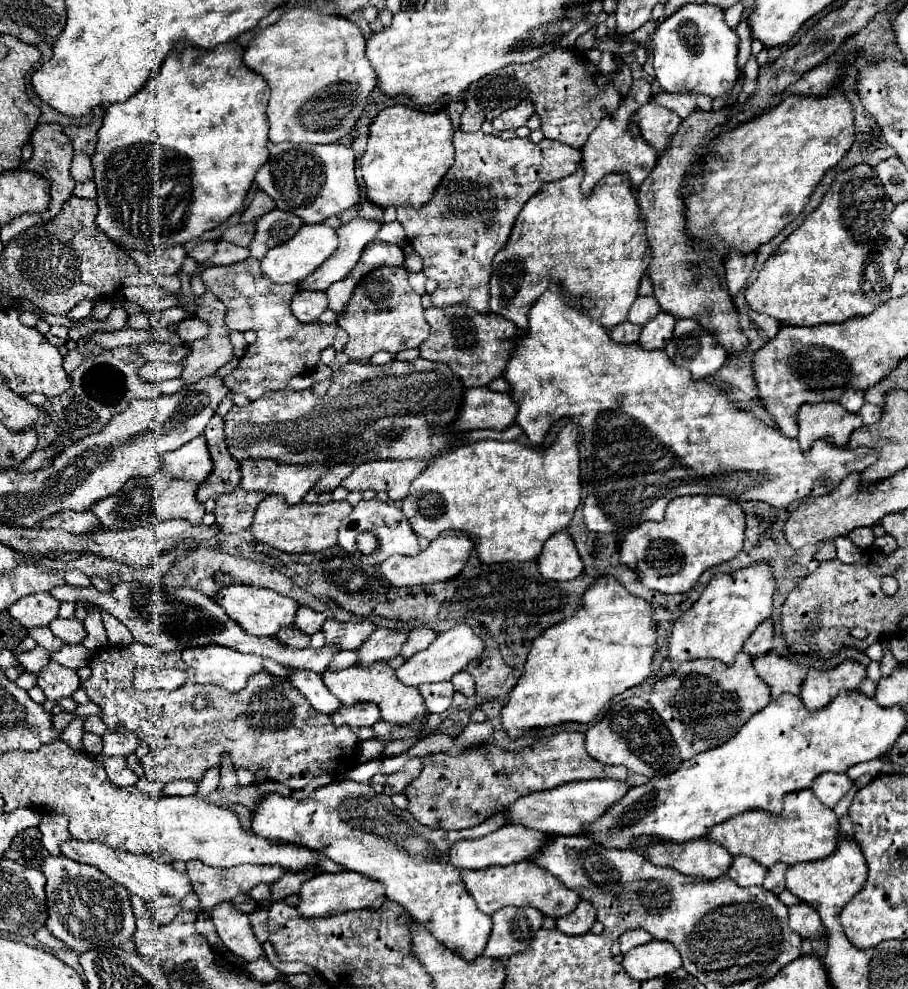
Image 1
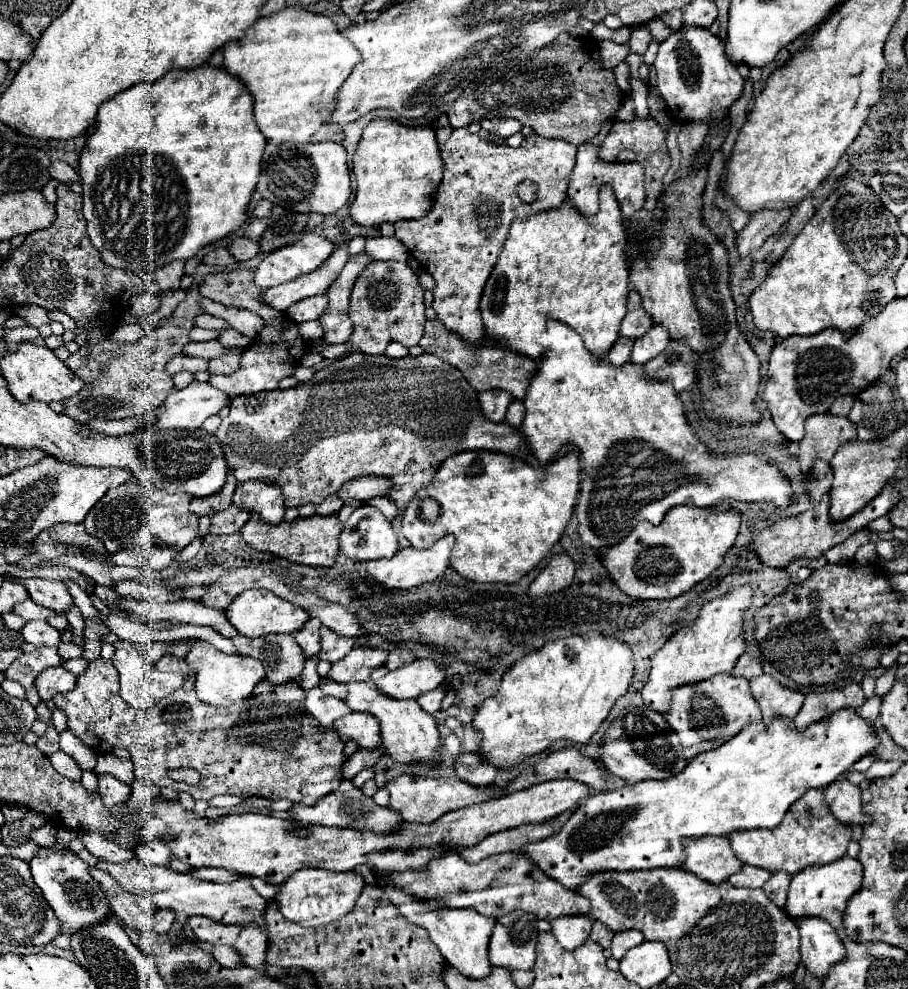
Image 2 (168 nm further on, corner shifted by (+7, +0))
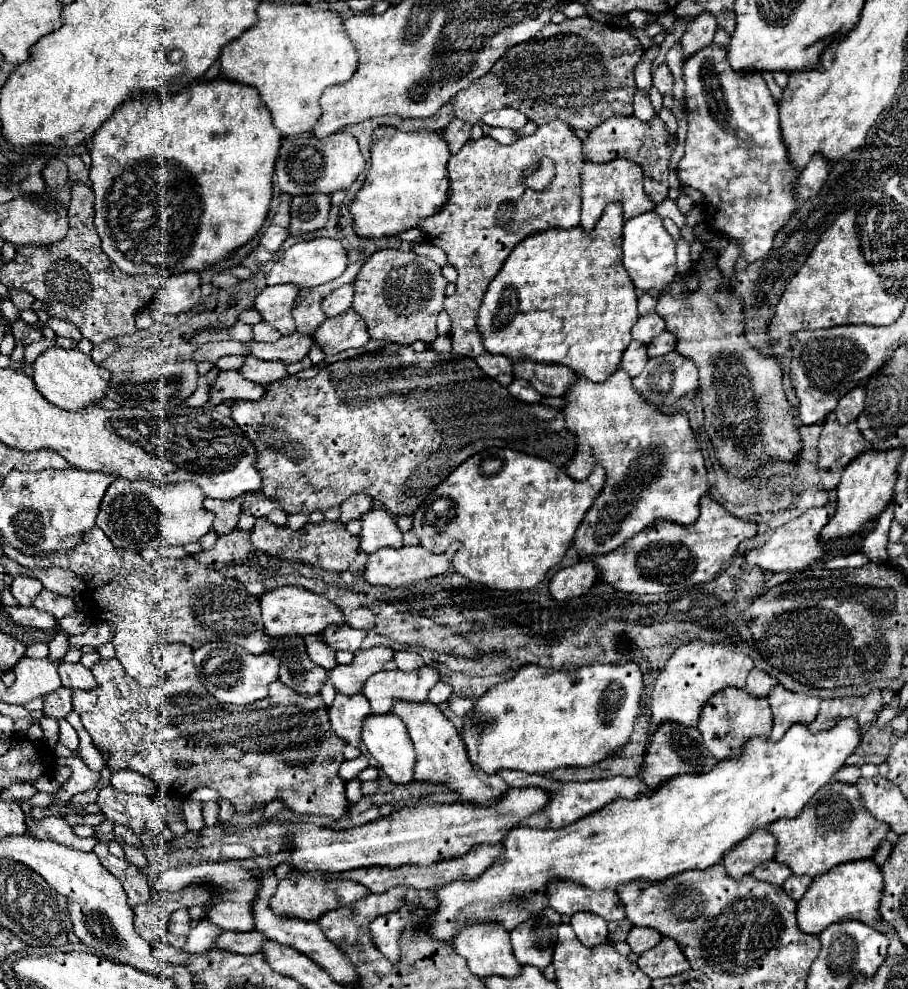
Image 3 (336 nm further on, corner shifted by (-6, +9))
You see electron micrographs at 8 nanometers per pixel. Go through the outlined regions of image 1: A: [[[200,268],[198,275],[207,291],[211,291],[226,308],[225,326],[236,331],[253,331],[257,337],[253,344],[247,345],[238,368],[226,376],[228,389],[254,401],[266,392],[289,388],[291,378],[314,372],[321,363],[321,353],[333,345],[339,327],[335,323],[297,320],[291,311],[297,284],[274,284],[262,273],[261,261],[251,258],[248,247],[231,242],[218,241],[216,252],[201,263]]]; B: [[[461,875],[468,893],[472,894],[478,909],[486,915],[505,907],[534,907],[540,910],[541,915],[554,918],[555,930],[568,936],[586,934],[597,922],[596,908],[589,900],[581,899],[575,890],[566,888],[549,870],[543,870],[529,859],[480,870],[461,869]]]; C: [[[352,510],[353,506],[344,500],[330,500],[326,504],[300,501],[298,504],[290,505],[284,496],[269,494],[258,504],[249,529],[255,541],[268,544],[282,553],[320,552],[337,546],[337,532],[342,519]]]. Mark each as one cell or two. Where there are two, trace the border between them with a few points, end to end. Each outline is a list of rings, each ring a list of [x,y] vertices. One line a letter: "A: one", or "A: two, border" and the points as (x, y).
A: two, border (250, 257), (246, 257), (241, 261), (202, 269)
B: two, border (581, 899), (573, 910), (555, 919)
C: one

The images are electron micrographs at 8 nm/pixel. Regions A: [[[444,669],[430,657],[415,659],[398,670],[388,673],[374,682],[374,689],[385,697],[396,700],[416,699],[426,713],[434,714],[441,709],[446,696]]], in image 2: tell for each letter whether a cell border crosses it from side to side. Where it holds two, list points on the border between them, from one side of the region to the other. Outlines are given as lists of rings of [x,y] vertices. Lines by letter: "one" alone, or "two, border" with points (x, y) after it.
A: two, border (442, 685), (428, 689), (415, 698)

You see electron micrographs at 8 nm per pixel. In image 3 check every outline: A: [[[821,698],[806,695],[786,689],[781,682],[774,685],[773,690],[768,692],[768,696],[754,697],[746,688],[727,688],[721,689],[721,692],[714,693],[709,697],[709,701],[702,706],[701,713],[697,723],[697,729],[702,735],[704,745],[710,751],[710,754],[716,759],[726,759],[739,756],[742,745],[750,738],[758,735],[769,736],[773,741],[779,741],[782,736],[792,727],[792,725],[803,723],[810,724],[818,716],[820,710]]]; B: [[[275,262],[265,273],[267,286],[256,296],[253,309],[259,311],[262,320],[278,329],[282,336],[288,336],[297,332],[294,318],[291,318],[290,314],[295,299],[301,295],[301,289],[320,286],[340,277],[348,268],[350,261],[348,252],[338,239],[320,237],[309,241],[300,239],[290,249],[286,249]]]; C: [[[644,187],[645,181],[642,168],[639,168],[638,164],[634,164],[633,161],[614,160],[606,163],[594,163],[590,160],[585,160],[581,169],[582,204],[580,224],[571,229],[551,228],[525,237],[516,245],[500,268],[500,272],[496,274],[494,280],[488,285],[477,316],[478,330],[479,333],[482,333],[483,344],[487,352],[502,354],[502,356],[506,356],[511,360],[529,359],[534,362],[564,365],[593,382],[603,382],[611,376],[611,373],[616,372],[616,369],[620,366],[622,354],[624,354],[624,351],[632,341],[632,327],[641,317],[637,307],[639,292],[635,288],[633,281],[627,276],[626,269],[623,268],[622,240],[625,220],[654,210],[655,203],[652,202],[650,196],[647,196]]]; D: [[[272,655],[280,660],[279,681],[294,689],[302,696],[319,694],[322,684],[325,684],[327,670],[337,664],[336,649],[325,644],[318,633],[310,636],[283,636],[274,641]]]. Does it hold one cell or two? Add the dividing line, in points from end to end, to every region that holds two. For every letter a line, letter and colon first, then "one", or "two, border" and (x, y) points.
A: two, border (767, 696), (767, 703), (772, 713), (772, 727), (769, 736)
B: two, border (267, 286), (279, 283), (293, 283), (301, 288)
C: two, border (625, 219), (621, 204), (613, 201), (603, 209), (591, 229), (586, 231), (580, 224)
D: two, border (303, 636), (305, 651), (309, 658), (326, 670)

